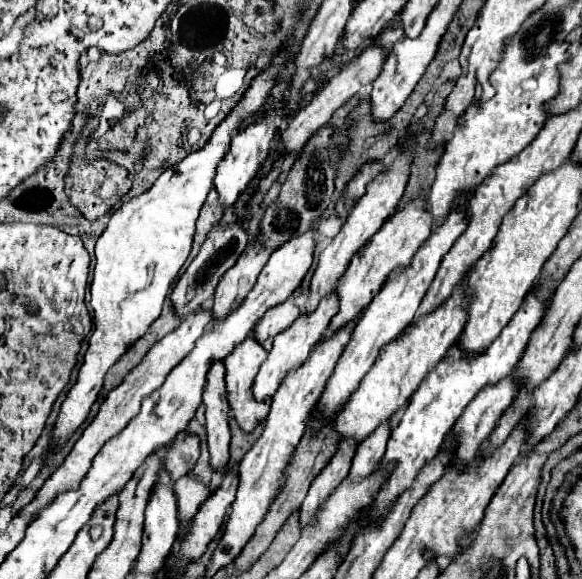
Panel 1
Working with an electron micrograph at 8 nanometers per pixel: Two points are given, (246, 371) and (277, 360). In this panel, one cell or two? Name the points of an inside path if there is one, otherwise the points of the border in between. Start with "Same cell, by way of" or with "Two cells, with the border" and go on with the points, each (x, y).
Two cells, with the border (268, 353), (267, 359), (261, 364), (259, 373), (255, 376), (251, 390), (252, 397), (256, 400), (256, 403), (263, 403), (269, 400)

